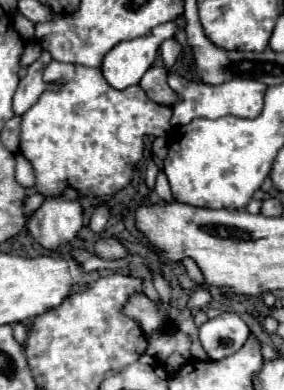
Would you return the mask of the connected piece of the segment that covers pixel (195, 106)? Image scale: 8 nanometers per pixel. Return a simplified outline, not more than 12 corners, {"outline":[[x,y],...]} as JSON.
{"outline":[[168,74],[180,94],[172,126],[194,118],[256,118],[266,86],[234,78],[208,86]]}

